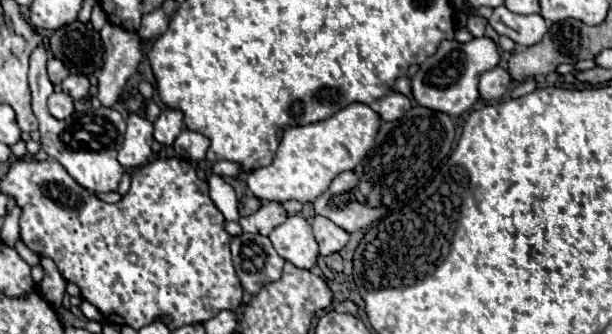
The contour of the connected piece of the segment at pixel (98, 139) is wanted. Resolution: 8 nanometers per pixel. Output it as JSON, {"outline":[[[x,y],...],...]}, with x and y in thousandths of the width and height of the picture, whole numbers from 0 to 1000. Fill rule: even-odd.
{"outline":[[[59,138],[52,168],[49,168],[49,216],[46,216],[46,246],[52,269],[52,329],[65,365],[65,431],[75,449],[78,467],[92,473],[108,515],[141,569],[147,575],[183,575],[193,569],[196,533],[203,521],[203,503],[190,479],[193,449],[199,443],[203,425],[203,395],[206,395],[206,365],[199,341],[186,323],[157,323],[147,335],[127,335],[118,341],[111,359],[95,359],[78,335],[75,299],[85,281],[85,246],[75,216],[75,144]]]}

